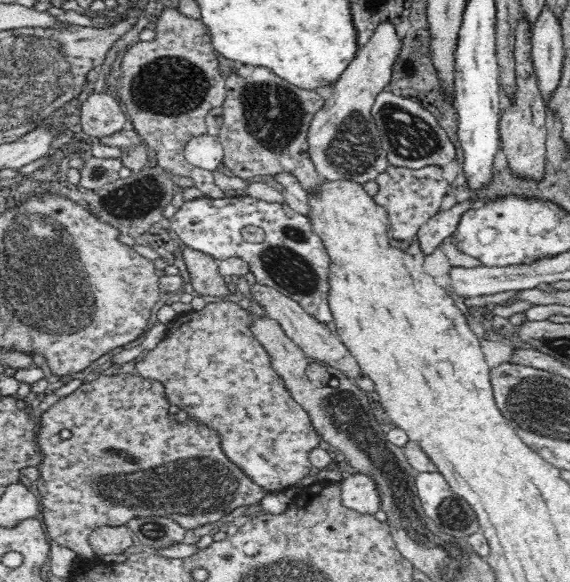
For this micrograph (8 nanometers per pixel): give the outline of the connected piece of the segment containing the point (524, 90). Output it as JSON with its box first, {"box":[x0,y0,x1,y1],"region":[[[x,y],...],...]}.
{"box":[501,17,546,181],"region":[[[521,17],[516,27],[516,95],[510,99],[512,104],[501,113],[501,141],[502,150],[506,155],[512,175],[516,179],[529,179],[530,181],[543,180],[546,160],[546,104],[538,88],[537,76],[533,69],[531,59],[531,33],[529,33],[529,21]]]}

